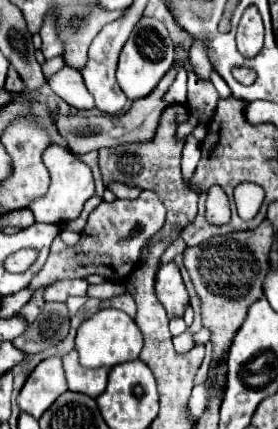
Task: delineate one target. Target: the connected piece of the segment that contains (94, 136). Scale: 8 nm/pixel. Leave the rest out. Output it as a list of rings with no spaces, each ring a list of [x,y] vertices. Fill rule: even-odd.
[[[169,69],[163,77],[163,81],[159,81],[159,85],[143,99],[135,101],[131,105],[131,109],[127,113],[121,113],[121,115],[89,115],[89,117],[83,117],[83,115],[69,115],[69,117],[59,117],[57,119],[57,127],[61,131],[61,135],[67,139],[67,147],[81,155],[81,153],[87,153],[87,151],[93,151],[93,149],[101,149],[101,147],[115,147],[115,145],[121,145],[121,143],[137,143],[137,141],[149,141],[157,129],[157,123],[159,123],[159,117],[161,117],[161,111],[165,109],[161,105],[161,97],[165,95],[167,87],[171,85],[171,81],[175,79],[175,73],[177,69]]]

